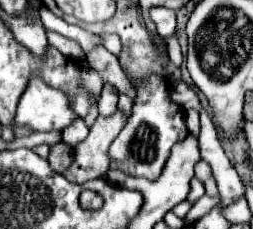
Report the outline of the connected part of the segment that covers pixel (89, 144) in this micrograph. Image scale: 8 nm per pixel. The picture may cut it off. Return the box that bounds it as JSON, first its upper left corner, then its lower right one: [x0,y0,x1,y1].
[62,111,126,185]

